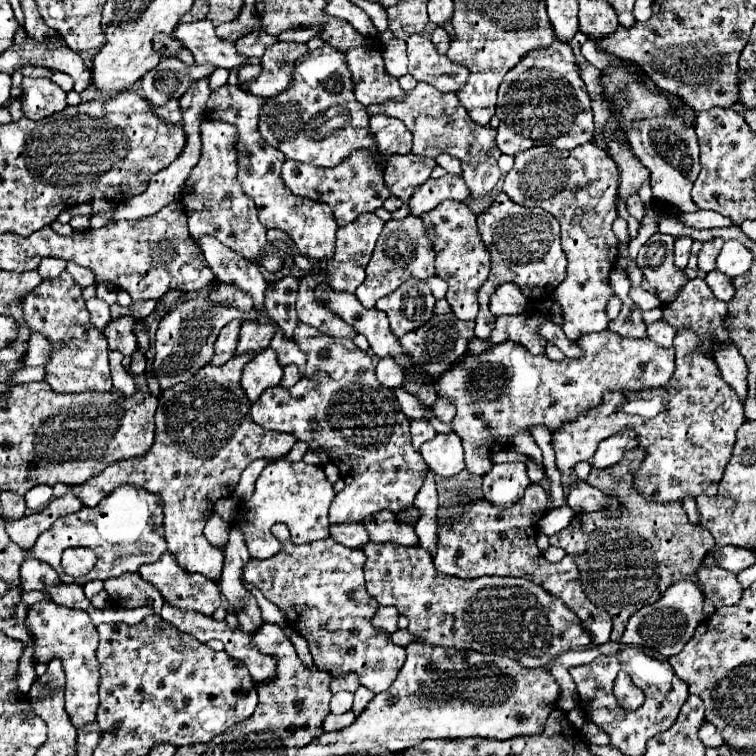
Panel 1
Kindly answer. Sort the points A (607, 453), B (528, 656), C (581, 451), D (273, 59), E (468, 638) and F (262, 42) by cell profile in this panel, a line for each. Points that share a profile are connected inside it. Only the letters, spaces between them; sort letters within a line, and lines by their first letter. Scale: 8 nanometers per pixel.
A
B E
C
D
F

